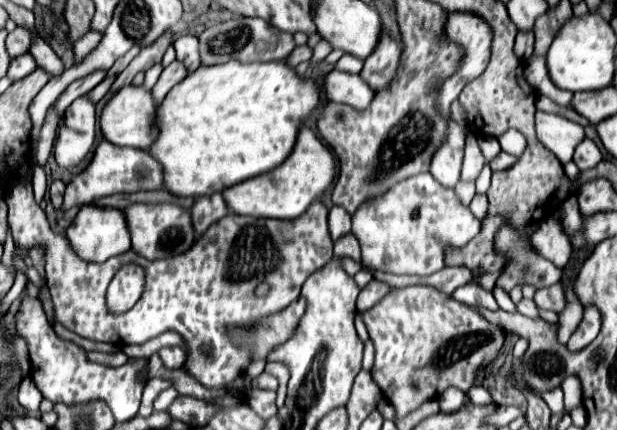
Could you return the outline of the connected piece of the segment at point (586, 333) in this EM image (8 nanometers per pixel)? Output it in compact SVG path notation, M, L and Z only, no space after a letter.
M594 307L584 309L584 319L582 319L580 327L574 331L572 339L568 341L568 351L570 353L582 351L586 345L590 345L594 341L598 331L600 331L600 313Z

